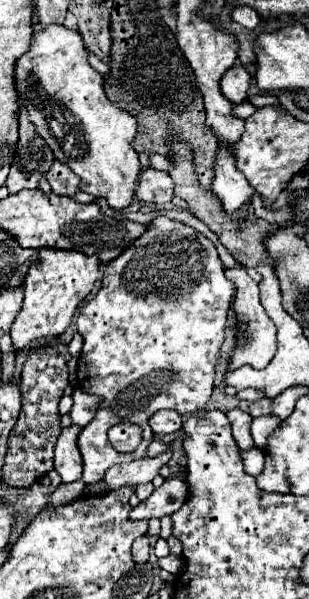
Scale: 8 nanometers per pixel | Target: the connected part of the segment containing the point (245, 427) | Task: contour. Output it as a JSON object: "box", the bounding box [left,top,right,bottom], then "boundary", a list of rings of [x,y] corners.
{"box":[227,409,255,451],"boundary":[[[233,409],[227,413],[229,417],[229,423],[231,423],[231,429],[233,429],[233,437],[239,445],[239,449],[247,451],[247,449],[253,449],[255,443],[253,443],[253,437],[251,437],[251,421],[253,417],[241,409]]]}

